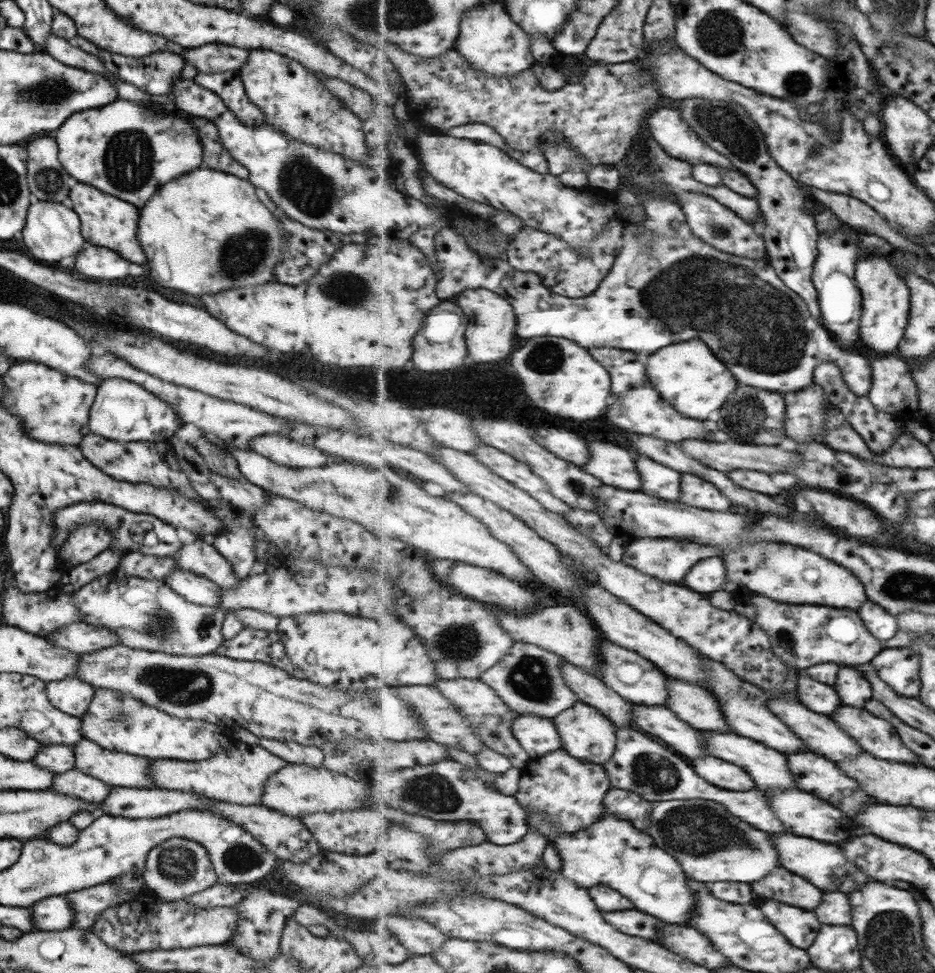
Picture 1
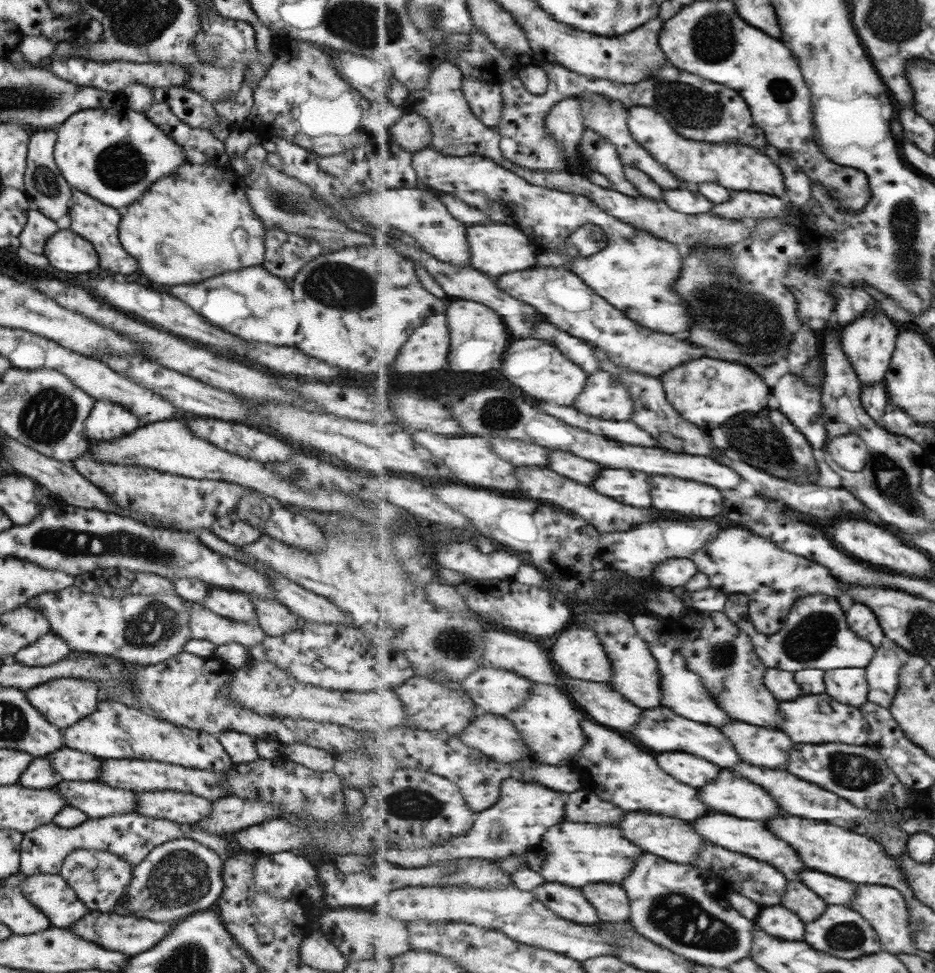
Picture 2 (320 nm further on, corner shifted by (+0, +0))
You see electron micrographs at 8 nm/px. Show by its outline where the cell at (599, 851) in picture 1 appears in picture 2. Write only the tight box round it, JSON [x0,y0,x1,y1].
[525,820,647,890]

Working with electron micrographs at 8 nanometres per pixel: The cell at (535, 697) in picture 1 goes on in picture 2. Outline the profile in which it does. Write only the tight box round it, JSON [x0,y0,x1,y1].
[461,666,535,716]

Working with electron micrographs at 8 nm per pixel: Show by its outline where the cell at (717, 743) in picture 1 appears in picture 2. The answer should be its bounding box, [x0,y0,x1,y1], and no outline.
[631,708,741,766]

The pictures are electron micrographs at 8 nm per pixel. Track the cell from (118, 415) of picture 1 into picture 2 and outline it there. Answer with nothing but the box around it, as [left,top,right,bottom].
[85,400,141,442]

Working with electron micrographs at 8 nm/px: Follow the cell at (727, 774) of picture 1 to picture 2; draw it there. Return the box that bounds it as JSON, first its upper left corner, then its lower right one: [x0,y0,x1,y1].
[657,752,723,788]

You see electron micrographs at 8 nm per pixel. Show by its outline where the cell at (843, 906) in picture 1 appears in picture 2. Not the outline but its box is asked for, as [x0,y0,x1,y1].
[781,880,827,922]

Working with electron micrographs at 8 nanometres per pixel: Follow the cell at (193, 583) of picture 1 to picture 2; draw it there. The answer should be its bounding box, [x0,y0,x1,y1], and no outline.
[199,587,258,624]

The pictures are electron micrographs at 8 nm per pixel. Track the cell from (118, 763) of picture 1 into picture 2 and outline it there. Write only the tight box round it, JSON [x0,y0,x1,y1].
[43,748,100,780]

